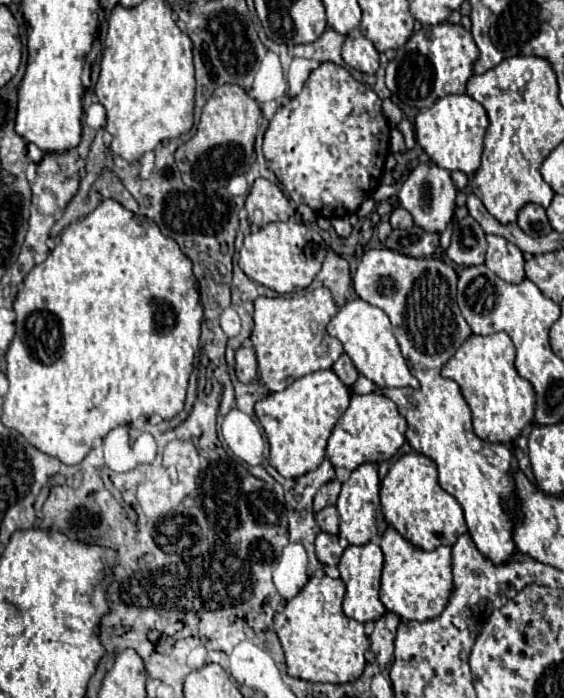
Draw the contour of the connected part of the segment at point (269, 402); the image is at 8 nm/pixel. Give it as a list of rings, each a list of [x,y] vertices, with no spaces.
[[[319,370],[297,378],[281,392],[273,392],[255,404],[255,416],[259,418],[267,442],[269,442],[269,464],[283,478],[297,478],[311,472],[325,458],[327,438],[349,406],[351,392],[335,376],[333,370]]]

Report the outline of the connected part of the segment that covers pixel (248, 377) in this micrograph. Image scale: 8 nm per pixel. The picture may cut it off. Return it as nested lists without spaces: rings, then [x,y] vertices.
[[[245,342],[237,352],[235,352],[235,372],[239,382],[249,384],[257,378],[257,358],[255,358],[255,350],[249,342]]]

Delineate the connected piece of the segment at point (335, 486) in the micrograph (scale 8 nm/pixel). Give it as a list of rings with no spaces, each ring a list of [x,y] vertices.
[[[331,480],[329,484],[323,484],[315,496],[315,512],[319,512],[321,508],[325,506],[331,506],[337,502],[337,496],[339,496],[339,490],[341,490],[341,482],[339,480]]]

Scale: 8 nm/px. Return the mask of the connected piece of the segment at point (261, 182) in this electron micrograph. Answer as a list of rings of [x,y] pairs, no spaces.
[[[257,178],[249,190],[249,196],[245,200],[245,210],[249,212],[249,218],[253,220],[255,210],[261,210],[261,224],[275,222],[275,220],[287,220],[291,214],[289,200],[283,196],[281,188],[265,178]]]

